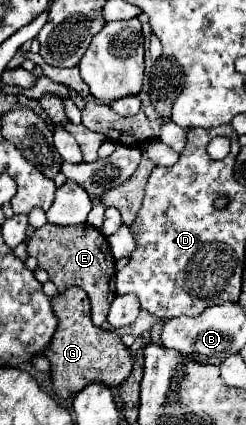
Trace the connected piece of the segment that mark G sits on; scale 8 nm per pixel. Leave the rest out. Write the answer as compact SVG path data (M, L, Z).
M67 288L63 294L55 296L51 300L53 312L59 320L57 332L51 340L51 346L47 348L45 356L51 362L53 372L53 390L61 400L73 398L87 382L103 382L105 386L121 386L133 368L133 360L129 354L129 348L121 342L117 332L107 332L97 328L91 322L89 314L89 298L81 288Z

